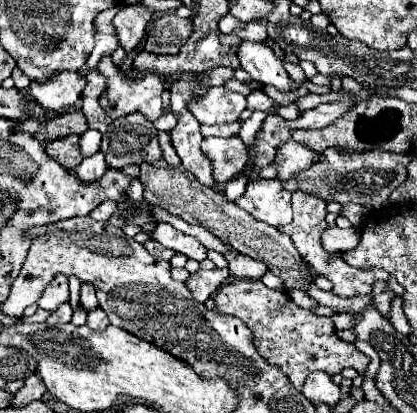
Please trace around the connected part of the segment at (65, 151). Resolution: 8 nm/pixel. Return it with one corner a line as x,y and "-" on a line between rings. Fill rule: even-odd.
79,136
59,138
51,144
47,144
45,148
47,148
49,156
55,156
55,160
59,160
59,164
63,164
65,168
71,168
71,172
73,172
75,166
79,166
79,160
81,160

